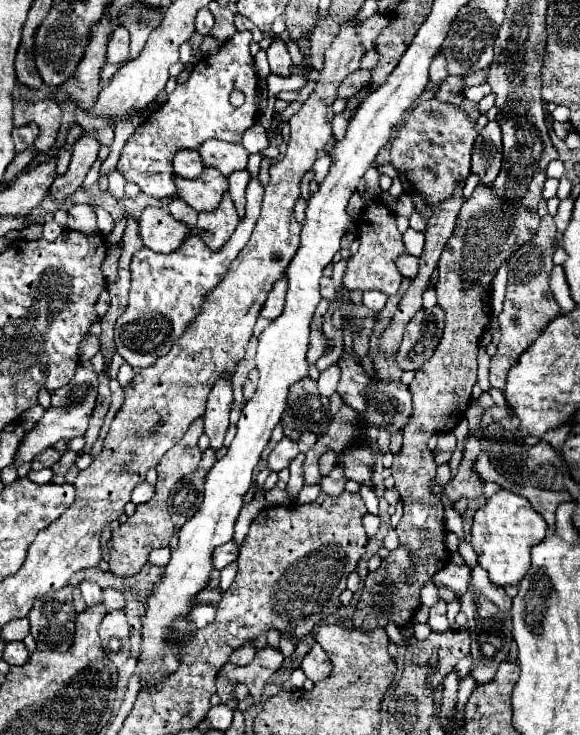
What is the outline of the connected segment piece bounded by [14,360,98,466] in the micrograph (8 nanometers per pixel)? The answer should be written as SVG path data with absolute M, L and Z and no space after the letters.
M90 360L80 362L78 368L76 368L74 378L64 388L60 388L58 392L52 394L52 406L50 406L50 410L46 410L46 414L38 422L38 426L24 436L22 444L18 446L14 466L20 466L20 464L30 462L36 454L40 454L42 450L46 450L48 446L54 446L60 440L68 442L68 440L72 440L76 436L84 436L86 430L88 430L88 422L90 422L90 416L92 416L92 410L94 410L94 402L96 402L97 396L97 374L94 372Z

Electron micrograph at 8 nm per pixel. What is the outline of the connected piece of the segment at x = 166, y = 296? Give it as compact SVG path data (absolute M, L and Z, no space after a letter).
M268 146L262 152L252 154L248 160L250 182L246 188L246 216L244 220L240 220L236 232L232 234L228 244L222 246L222 250L210 252L210 248L198 236L190 236L180 246L180 250L172 254L158 254L146 246L134 254L130 262L130 272L132 272L130 300L124 314L116 320L116 328L114 328L116 350L130 366L144 368L156 362L156 358L164 356L172 348L172 344L184 334L184 328L192 324L192 320L200 314L206 294L212 288L216 288L216 284L226 276L228 264L232 264L240 248L248 244L254 224L260 216L260 204L264 196L264 186L258 180L258 170L262 158L266 158L268 154L278 154L278 148Z

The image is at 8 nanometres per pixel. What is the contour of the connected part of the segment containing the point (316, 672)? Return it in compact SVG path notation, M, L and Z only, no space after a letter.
M318 642L310 648L310 652L302 660L300 668L304 670L306 678L312 680L312 682L320 682L328 674L332 674L332 662L328 660L328 654L322 650L322 646Z

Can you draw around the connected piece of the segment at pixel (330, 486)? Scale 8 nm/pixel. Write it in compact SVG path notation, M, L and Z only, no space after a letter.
M334 468L326 478L322 478L320 486L322 486L322 492L326 492L328 496L340 496L340 492L344 490L344 484L346 484L346 476L344 476L344 470L342 468Z

